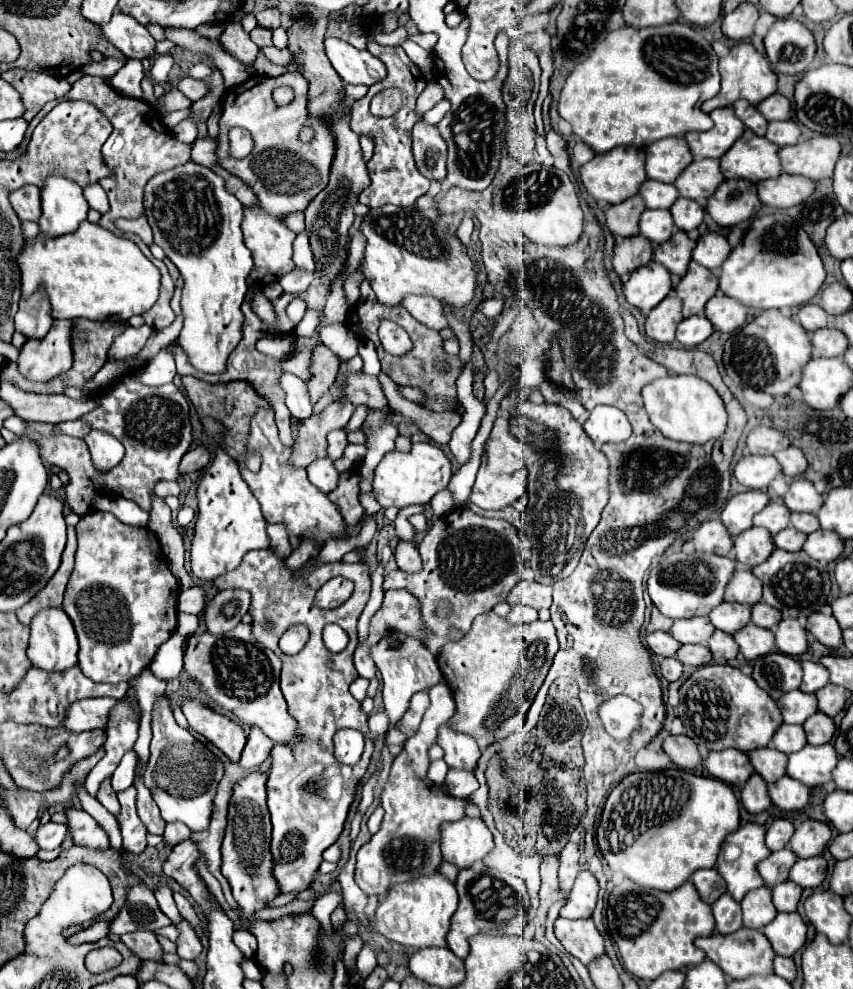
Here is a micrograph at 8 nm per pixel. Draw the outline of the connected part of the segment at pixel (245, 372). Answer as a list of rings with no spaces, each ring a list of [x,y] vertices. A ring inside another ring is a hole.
[[[283,293],[281,297],[277,297],[273,301],[273,307],[275,307],[275,313],[277,313],[277,323],[275,327],[269,327],[265,325],[261,319],[257,319],[257,315],[251,311],[251,305],[245,301],[243,303],[243,315],[245,315],[245,321],[243,321],[243,337],[239,341],[239,345],[235,347],[235,351],[231,353],[229,357],[229,363],[227,363],[227,371],[223,375],[199,375],[203,381],[209,381],[209,383],[229,383],[229,381],[237,381],[237,379],[245,379],[249,381],[257,393],[261,397],[265,397],[267,401],[273,403],[273,409],[275,409],[275,421],[277,421],[277,427],[279,427],[279,437],[285,445],[293,445],[293,439],[291,439],[291,413],[289,409],[285,407],[285,391],[279,387],[279,373],[281,369],[277,367],[277,359],[273,357],[267,357],[267,355],[261,355],[257,349],[255,349],[255,341],[261,339],[263,335],[265,337],[287,337],[289,333],[293,333],[293,327],[295,323],[287,317],[285,309],[287,305],[293,301],[293,295],[291,293]]]

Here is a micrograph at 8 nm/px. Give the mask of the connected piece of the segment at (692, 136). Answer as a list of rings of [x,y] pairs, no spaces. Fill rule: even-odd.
[[[723,107],[723,109],[711,111],[709,115],[715,123],[713,129],[709,129],[705,133],[691,131],[685,135],[685,141],[687,141],[695,159],[705,159],[705,157],[719,159],[719,157],[723,157],[729,151],[729,147],[745,131],[743,123],[733,113],[733,107]]]

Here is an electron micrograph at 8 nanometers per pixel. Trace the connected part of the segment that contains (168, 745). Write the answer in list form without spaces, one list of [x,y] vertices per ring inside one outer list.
[[[165,695],[155,705],[151,725],[151,757],[143,773],[143,783],[147,785],[147,789],[151,789],[165,821],[183,821],[191,831],[201,831],[209,825],[217,783],[223,777],[223,763],[187,729],[181,729],[177,725]]]

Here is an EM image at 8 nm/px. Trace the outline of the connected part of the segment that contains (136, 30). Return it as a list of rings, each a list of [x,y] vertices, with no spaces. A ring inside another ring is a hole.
[[[115,11],[107,25],[99,25],[105,39],[115,45],[129,59],[145,59],[155,55],[155,39],[149,31],[137,23],[137,19]]]

